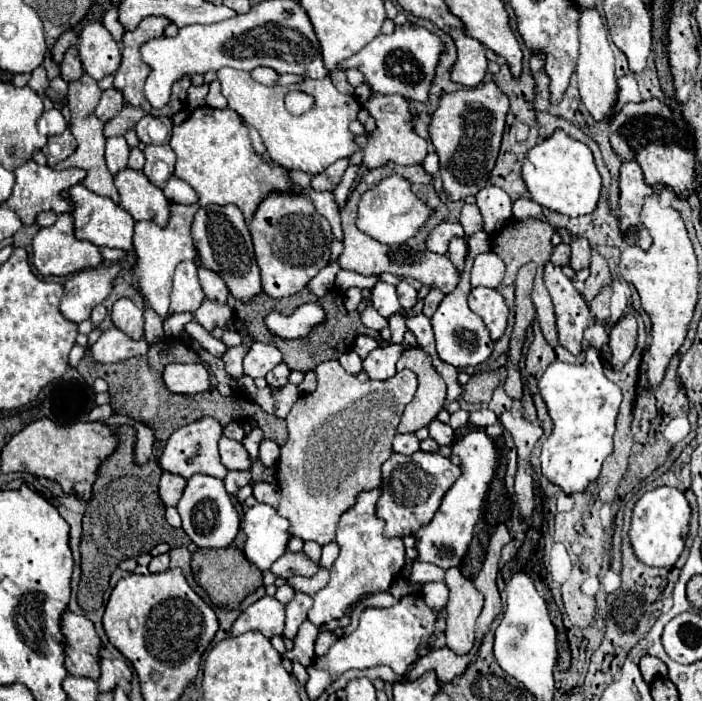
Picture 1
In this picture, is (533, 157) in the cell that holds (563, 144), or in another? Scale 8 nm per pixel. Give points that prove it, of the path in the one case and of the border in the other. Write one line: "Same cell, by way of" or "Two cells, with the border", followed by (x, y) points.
Same cell, by way of (538, 151)

